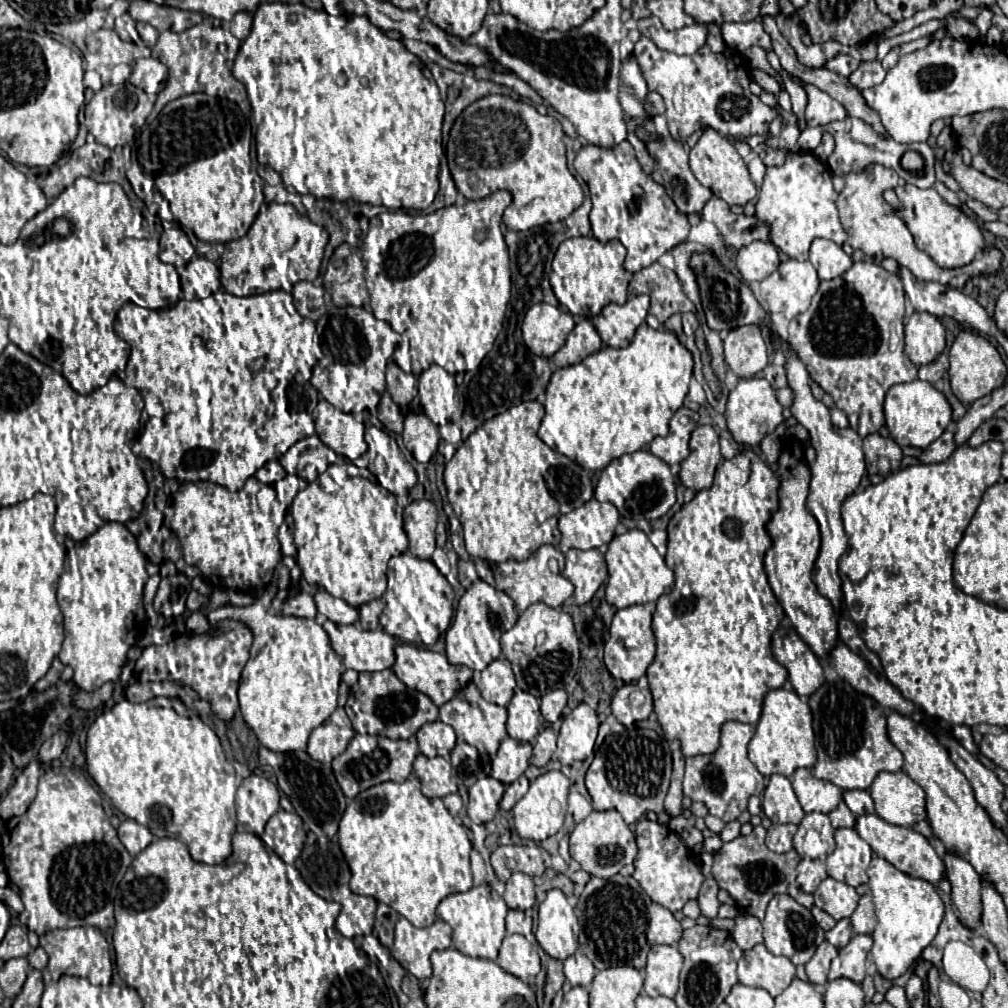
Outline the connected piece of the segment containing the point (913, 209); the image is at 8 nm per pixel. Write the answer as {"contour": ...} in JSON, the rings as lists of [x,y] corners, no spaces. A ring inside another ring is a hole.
{"contour":[[[906,184],[898,186],[896,194],[904,204],[898,216],[906,222],[910,234],[914,236],[916,246],[922,252],[926,252],[940,268],[966,266],[976,258],[976,254],[984,250],[984,238],[978,224],[972,222],[968,216],[964,216],[958,208],[946,204],[933,187],[920,189]]]}

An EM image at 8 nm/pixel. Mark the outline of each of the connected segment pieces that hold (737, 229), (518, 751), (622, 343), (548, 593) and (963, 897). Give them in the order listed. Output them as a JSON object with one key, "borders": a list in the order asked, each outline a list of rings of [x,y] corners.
{"borders":[[[[712,196],[704,208],[702,208],[702,218],[712,222],[718,232],[722,234],[724,242],[734,248],[742,248],[752,244],[754,240],[768,240],[768,226],[762,224],[756,216],[746,218],[744,214],[732,214],[730,206],[724,200],[718,200]]],[[[504,738],[492,762],[492,776],[506,786],[512,784],[530,766],[530,756],[532,756],[532,746],[528,742]]],[[[634,296],[626,304],[608,304],[596,316],[596,330],[606,346],[626,348],[650,310],[650,296]]],[[[540,546],[528,560],[524,562],[514,562],[514,560],[508,560],[504,564],[498,564],[496,570],[494,570],[494,580],[496,580],[496,588],[506,592],[512,600],[514,600],[514,606],[516,606],[516,612],[522,614],[530,604],[536,604],[536,602],[544,602],[546,606],[550,608],[560,608],[562,602],[566,598],[572,596],[574,592],[574,586],[568,578],[564,578],[560,572],[554,574],[550,568],[548,568],[548,560],[550,558],[556,558],[558,560],[558,566],[562,568],[564,564],[564,554],[556,548],[556,546]]],[[[956,852],[944,854],[946,878],[952,884],[952,902],[966,918],[968,928],[976,928],[980,924],[980,876],[968,860],[962,860]]]]}

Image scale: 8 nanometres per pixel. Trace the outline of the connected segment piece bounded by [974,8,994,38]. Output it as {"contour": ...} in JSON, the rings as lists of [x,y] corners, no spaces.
{"contour":[[[982,8],[980,10],[980,14],[978,14],[978,18],[976,18],[976,26],[978,26],[978,30],[980,30],[980,34],[982,34],[982,38],[986,36],[986,32],[988,32],[988,28],[992,26],[992,16],[994,16],[994,12],[992,12],[992,8]]]}

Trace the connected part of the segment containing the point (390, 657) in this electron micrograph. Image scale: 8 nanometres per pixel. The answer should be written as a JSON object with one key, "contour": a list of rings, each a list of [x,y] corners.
{"contour":[[[330,620],[322,624],[330,636],[332,648],[346,668],[356,672],[380,672],[394,666],[396,638],[382,630],[362,630],[356,624],[340,626]]]}

